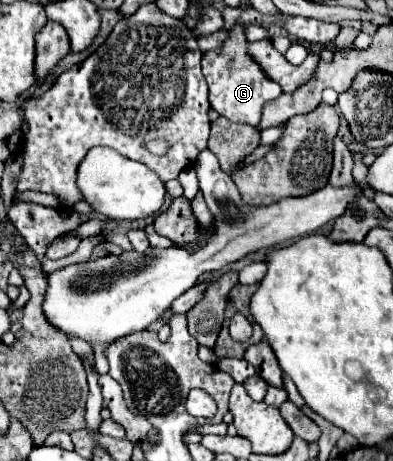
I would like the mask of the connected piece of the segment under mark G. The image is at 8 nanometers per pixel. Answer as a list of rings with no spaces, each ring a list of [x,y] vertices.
[[[236,22],[228,32],[226,40],[222,42],[222,46],[204,54],[202,72],[210,90],[210,106],[230,122],[242,122],[256,128],[264,104],[268,100],[278,98],[282,94],[282,88],[274,80],[270,80],[260,68],[260,64],[250,56],[244,28],[246,26],[242,22]]]

